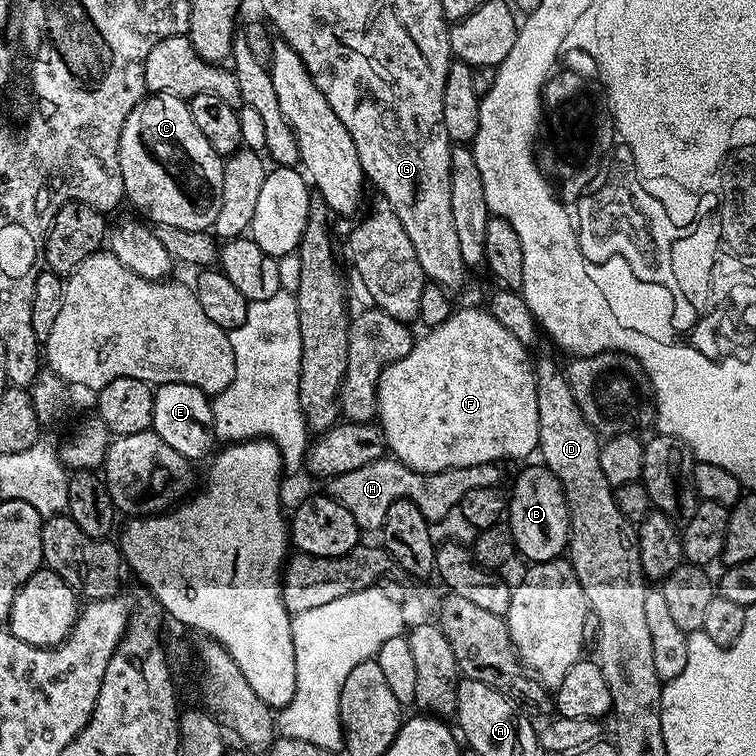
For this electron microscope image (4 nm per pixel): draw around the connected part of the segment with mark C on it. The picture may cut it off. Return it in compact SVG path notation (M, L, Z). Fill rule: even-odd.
M148 94L136 103L122 126L120 169L127 203L132 203L141 213L136 212L153 225L199 232L207 232L215 225L218 210L222 206L224 160L215 152L206 135L194 124L187 99Z

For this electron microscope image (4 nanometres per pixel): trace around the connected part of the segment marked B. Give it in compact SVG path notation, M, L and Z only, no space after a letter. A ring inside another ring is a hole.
M539 467L521 470L506 504L506 523L512 528L515 551L537 564L563 557L570 544L570 517L564 488L549 468Z

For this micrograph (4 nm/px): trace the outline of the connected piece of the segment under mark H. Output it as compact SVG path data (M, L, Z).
M385 458L370 462L370 466L361 466L359 470L350 470L350 474L334 476L327 481L327 495L333 496L358 522L361 530L368 528L383 529L388 519L390 506L399 500L410 499L420 508L420 513L430 522L439 522L459 505L460 499L469 490L478 490L478 486L497 487L501 482L499 467L496 464L479 464L465 468L451 468L445 472L415 472L405 466L401 460Z

